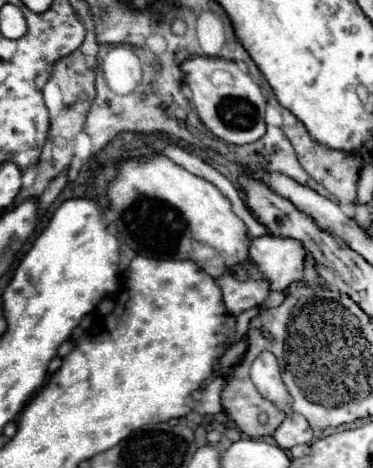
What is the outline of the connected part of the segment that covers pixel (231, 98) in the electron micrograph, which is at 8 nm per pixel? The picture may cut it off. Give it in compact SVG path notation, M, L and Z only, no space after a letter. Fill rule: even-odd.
M193 57L181 65L191 89L191 105L203 125L219 139L233 145L255 143L265 135L265 97L261 87L229 59Z

